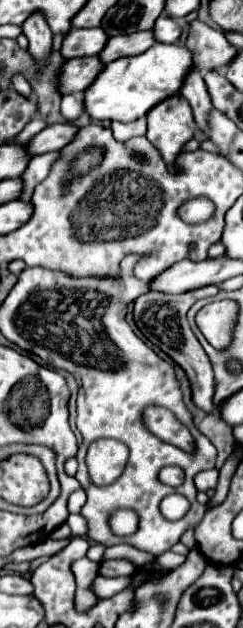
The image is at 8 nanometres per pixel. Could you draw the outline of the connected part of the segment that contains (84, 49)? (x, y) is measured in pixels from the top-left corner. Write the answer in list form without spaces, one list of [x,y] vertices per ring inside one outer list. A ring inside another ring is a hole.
[[[72,28],[62,42],[60,54],[68,58],[82,58],[82,56],[96,56],[98,50],[106,44],[108,36],[102,28],[88,28],[88,30],[76,30]]]

